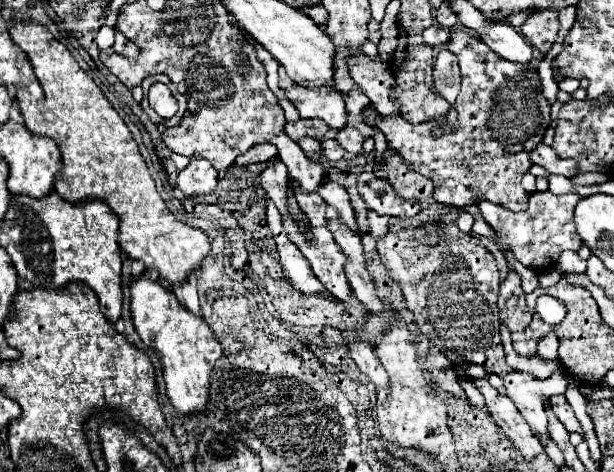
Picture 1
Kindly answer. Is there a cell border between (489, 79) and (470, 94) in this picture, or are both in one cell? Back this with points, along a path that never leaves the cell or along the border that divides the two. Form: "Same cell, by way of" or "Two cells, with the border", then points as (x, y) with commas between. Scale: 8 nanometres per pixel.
Same cell, by way of (476, 82)

